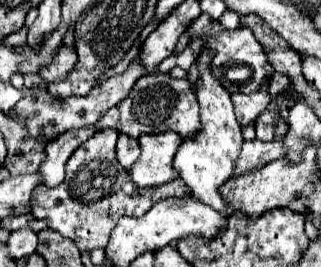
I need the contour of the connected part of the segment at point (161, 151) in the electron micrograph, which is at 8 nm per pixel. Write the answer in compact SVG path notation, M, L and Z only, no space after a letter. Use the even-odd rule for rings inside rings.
M178 133L142 135L138 141L142 155L130 169L130 177L138 187L156 187L178 177L178 171L172 167L172 159L182 143Z

